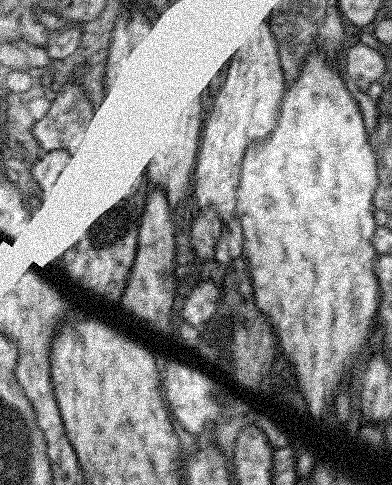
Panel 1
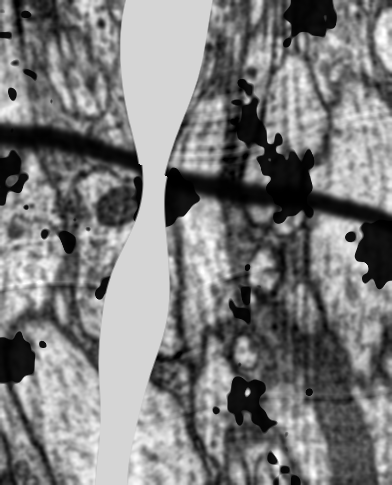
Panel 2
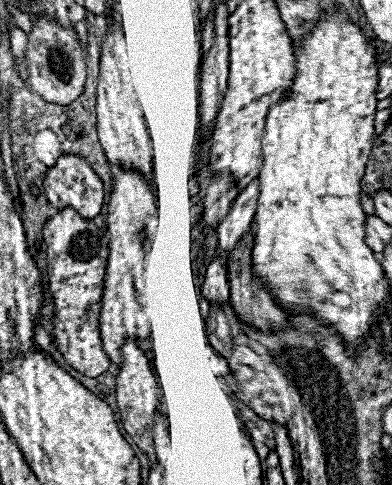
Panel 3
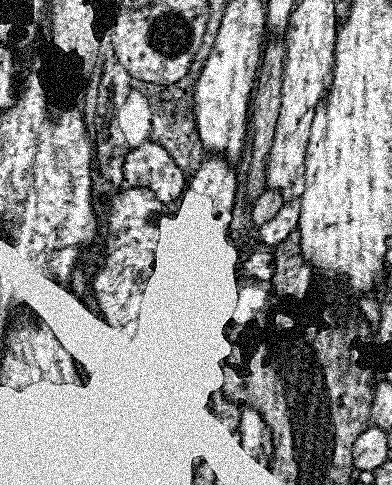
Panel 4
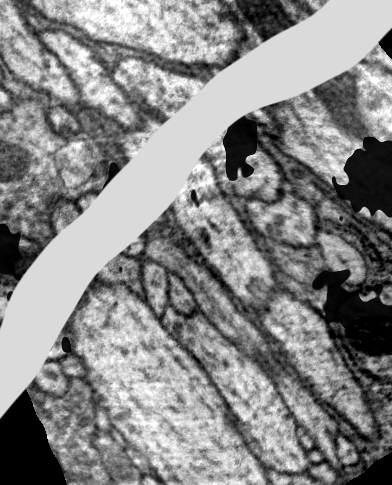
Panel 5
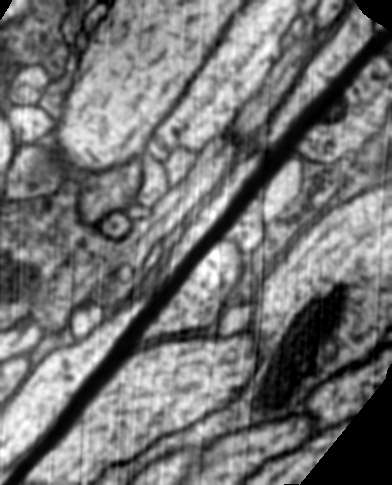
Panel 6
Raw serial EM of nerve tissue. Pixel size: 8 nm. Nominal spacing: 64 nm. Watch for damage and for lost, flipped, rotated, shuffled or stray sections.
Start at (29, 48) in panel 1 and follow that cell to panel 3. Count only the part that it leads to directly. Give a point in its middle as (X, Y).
(19, 37)

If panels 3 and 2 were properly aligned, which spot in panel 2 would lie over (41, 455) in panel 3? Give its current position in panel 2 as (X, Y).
(52, 430)

